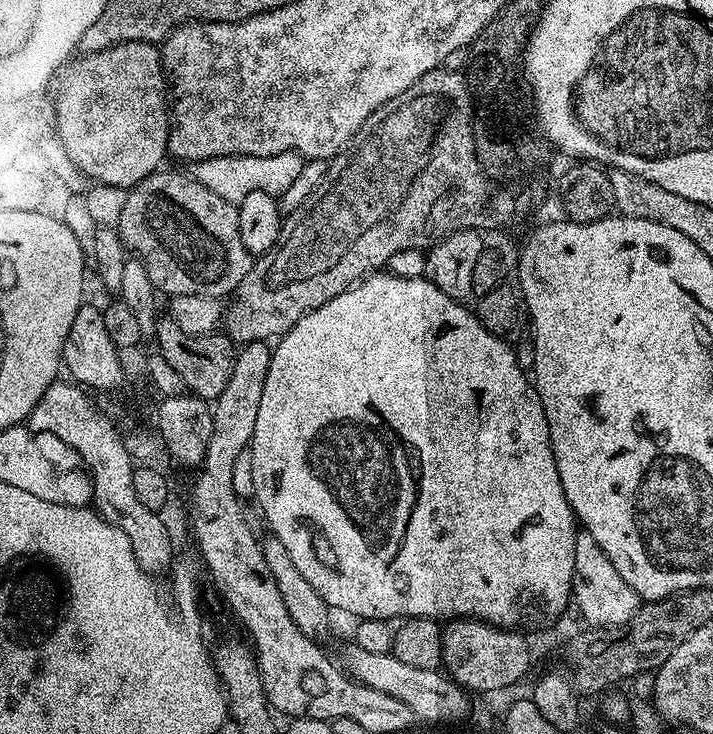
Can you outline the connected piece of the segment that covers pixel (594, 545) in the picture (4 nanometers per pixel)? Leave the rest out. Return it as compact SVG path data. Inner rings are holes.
M580 530L576 533L576 577L572 580L572 591L574 593L574 604L580 607L580 612L592 624L600 624L596 626L619 626L624 624L640 607L642 600L637 596L636 591L622 578L622 574L618 574L618 570L614 570L614 562L610 562L610 558L602 550L602 546L598 542L594 542L594 538L587 530Z

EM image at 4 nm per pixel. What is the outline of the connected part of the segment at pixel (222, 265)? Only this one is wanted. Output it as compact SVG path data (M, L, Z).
M157 170L151 176L131 189L126 198L126 206L123 207L122 216L118 225L118 233L123 241L125 249L136 250L135 255L144 264L149 272L150 280L153 286L161 293L168 292L169 297L181 296L182 294L198 294L199 296L223 297L223 292L228 294L235 293L240 283L246 278L246 274L252 270L254 257L252 253L246 250L246 246L242 242L242 234L240 233L240 210L235 204L231 204L226 198L222 198L210 190L203 184L201 180L193 178L191 175L183 176L180 172L164 172L165 170Z

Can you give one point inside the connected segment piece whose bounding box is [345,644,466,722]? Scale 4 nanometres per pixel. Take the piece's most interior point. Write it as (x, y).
(430, 694)

